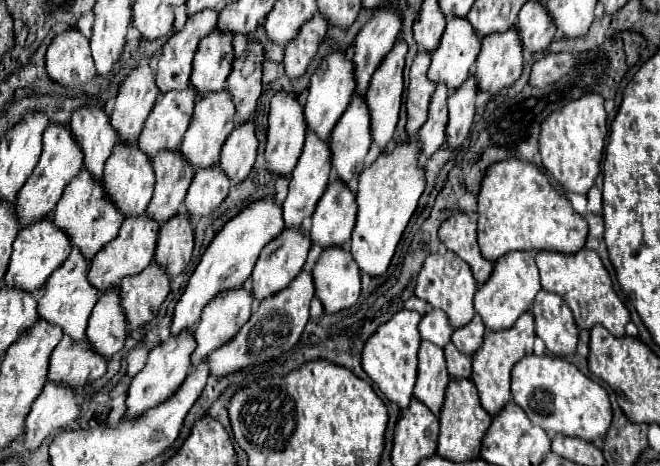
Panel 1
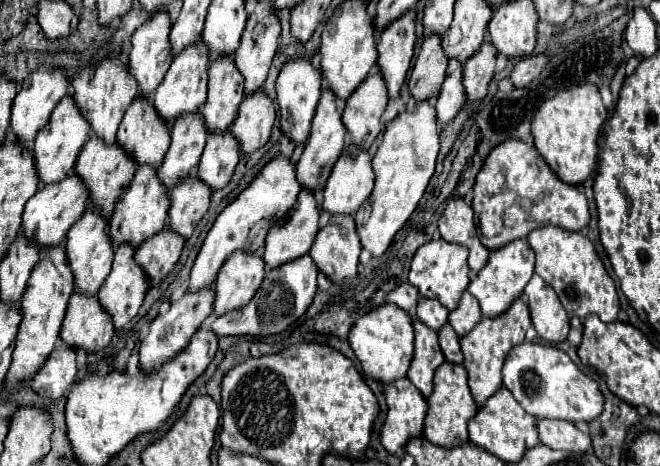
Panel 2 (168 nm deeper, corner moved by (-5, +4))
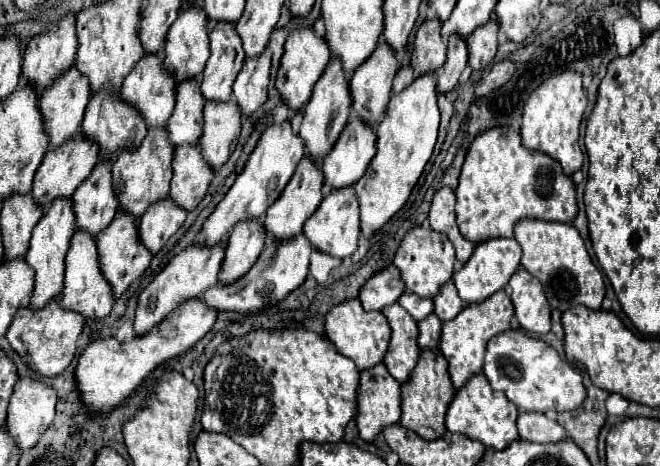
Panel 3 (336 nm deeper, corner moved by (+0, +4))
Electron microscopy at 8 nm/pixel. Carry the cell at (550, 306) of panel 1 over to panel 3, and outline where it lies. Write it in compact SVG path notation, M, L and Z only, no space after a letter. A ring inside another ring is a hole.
M520 268L510 278L508 286L520 326L534 336L548 334L552 328L552 320L550 320L552 308L546 300L544 288L538 282L538 278L534 278L524 268Z

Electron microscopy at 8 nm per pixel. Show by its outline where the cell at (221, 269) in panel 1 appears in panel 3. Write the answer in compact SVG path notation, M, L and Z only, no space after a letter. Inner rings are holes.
M290 122L272 124L270 128L266 128L260 142L256 144L252 156L248 158L242 174L236 178L236 182L226 192L224 200L216 206L216 210L210 214L210 218L204 222L202 232L200 232L200 238L202 238L200 242L204 242L206 248L208 246L214 248L214 246L218 246L218 242L228 238L228 234L232 232L232 228L238 222L242 222L242 220L264 222L264 214L266 214L268 206L278 200L278 196L282 194L282 190L290 182L290 178L294 176L296 166L302 160L302 156L304 156L302 138L292 132Z

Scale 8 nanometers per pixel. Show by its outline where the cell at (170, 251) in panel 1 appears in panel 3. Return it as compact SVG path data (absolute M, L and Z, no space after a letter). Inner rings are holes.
M186 146L182 150L176 150L172 168L174 178L170 182L170 198L176 206L190 212L202 202L214 172L202 162L200 146L194 150L186 150Z

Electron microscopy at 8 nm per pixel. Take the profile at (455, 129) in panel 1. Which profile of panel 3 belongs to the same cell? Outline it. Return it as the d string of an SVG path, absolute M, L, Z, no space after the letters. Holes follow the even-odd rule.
M494 20L488 22L486 26L474 30L474 34L470 34L470 38L466 38L468 64L470 64L472 72L482 72L488 68L488 64L496 56L496 48L498 48L496 38L498 38L498 26Z

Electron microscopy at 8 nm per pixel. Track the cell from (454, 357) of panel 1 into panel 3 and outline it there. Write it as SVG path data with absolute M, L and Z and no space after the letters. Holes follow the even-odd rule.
M430 314L430 318L418 322L420 326L420 346L424 350L438 350L438 342L440 342L440 328L442 322L436 314Z

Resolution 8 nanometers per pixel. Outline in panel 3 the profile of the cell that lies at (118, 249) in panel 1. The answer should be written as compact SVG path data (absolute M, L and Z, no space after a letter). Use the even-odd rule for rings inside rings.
M148 130L148 136L134 154L122 154L122 158L112 162L112 190L122 212L140 218L154 202L164 200L170 194L172 154L174 148L166 142L166 130Z

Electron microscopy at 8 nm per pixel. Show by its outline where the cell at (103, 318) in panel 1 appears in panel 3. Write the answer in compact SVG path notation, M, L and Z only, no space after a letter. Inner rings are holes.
M118 214L114 218L114 222L96 238L100 270L102 270L104 278L108 280L108 284L112 286L114 298L120 298L124 292L128 292L130 286L134 284L134 280L144 276L144 272L148 270L150 260L152 260L152 254L142 246L142 242L138 242L136 230L138 230L138 224L134 222L134 218L126 218L124 214Z

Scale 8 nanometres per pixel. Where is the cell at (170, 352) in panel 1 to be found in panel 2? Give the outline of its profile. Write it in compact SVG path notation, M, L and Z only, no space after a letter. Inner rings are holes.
M215 284L199 290L199 292L185 292L181 298L169 302L169 310L165 314L157 314L153 322L149 324L147 336L139 344L139 360L143 370L153 370L165 362L169 362L183 346L189 344L195 330L203 324L207 316L213 312L213 300L215 300Z

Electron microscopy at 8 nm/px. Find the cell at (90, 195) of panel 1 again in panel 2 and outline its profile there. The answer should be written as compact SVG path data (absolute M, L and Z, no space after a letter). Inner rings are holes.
M91 136L87 140L87 146L83 146L83 150L79 152L79 158L75 162L75 172L85 182L87 190L91 194L91 204L99 206L105 218L111 218L115 200L121 196L123 188L131 182L135 170L137 170L135 162L131 162L131 158L127 158L127 154L123 154L123 150L119 150L119 146L115 146L115 144L107 146L101 138L95 138L95 136Z

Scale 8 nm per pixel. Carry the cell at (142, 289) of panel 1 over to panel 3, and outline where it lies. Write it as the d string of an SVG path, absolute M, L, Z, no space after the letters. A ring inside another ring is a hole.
M166 198L166 202L158 202L158 206L150 206L150 210L140 218L140 226L138 226L140 242L152 254L158 254L162 244L180 230L184 220L186 220L186 210L174 206L174 202Z

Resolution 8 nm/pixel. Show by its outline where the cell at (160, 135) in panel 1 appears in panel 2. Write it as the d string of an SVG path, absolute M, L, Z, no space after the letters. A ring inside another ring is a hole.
M193 42L191 46L185 46L179 56L173 58L159 90L153 94L155 108L167 122L173 122L179 114L185 112L197 112L199 106L203 106L207 98L207 68L209 68L209 58L207 58L207 46L203 42Z

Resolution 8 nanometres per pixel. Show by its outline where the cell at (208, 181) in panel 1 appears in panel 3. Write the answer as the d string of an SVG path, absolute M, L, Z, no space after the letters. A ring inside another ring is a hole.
M234 100L230 102L206 102L204 106L204 134L200 148L204 162L218 172L234 152L240 136L242 112Z

